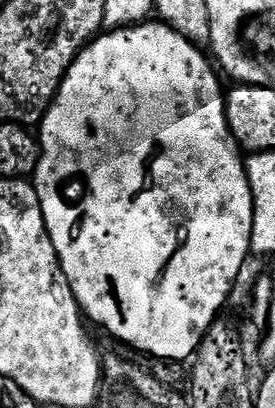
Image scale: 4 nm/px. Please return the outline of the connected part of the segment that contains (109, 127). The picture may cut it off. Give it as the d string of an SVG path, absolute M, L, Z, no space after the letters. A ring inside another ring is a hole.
M151 23L132 24L130 28L104 31L76 56L61 82L51 109L43 115L38 125L39 165L35 167L33 183L37 198L41 202L47 233L59 259L59 267L73 290L82 315L90 323L92 320L93 323L100 324L121 343L128 344L139 352L156 356L156 361L187 362L198 353L199 346L212 324L220 319L219 311L226 306L227 299L235 288L235 279L243 272L243 263L247 256L252 255L253 194L247 177L244 153L231 136L230 126L227 124L225 88L219 85L220 73L213 67L208 53L200 45L166 23ZM70 180L80 180L84 188L83 196L77 197L72 204L63 197L63 184Z

